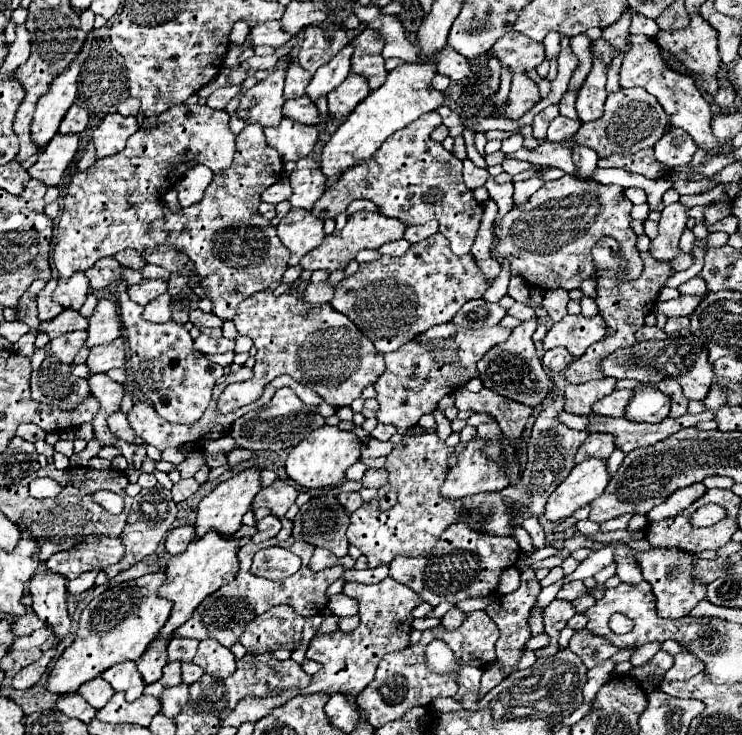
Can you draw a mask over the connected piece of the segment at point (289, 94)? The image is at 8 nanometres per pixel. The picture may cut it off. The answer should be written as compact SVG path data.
M291 63L287 69L287 85L285 85L285 97L295 99L305 95L305 87L309 85L313 75L309 75L299 63Z

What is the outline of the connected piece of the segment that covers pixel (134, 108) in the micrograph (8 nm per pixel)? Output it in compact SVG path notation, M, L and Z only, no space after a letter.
M129 97L129 99L125 99L125 101L119 105L119 113L121 113L121 115L125 115L125 117L127 117L127 115L137 115L139 107L141 107L139 99Z

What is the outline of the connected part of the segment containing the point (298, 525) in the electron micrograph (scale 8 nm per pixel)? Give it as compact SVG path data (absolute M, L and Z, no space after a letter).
M321 495L321 497L313 497L309 503L305 503L299 509L297 517L293 519L293 537L305 539L315 547L325 547L337 557L345 557L349 547L345 537L347 527L349 527L349 513L339 505L339 501L333 495Z

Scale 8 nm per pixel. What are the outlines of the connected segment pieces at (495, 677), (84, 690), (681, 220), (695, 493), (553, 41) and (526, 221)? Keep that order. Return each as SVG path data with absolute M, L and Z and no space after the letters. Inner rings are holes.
M495 663L495 665L489 667L489 669L485 669L483 679L481 679L481 697L483 697L485 693L489 693L495 685L499 685L503 679L505 679L505 673L501 671L501 665L499 665L499 663Z
M97 677L97 679L93 679L93 681L85 683L85 685L81 685L81 689L79 689L79 695L85 701L89 701L93 705L93 709L105 707L105 703L113 697L113 693L115 693L113 687L109 687L109 683L103 681L101 677Z
M673 203L661 211L661 221L659 221L659 235L651 241L649 253L657 261L673 261L679 253L679 239L685 231L687 223L687 207L681 203Z
M693 483L689 487L683 487L681 491L675 491L673 495L669 495L669 499L665 499L665 503L657 505L653 511L647 513L647 521L661 521L661 519L679 515L685 507L689 507L693 501L697 501L705 491L707 489L703 483Z
M549 33L547 37L545 37L545 41L543 41L543 45L545 45L545 51L547 51L547 59L555 59L557 55L559 55L559 35L557 33Z
M565 175L557 181L547 181L537 193L529 197L525 205L515 205L505 217L501 227L495 231L501 237L499 247L491 253L497 261L507 259L511 265L513 275L521 275L531 287L539 289L581 289L581 283L585 279L597 279L597 267L591 257L593 245L601 237L613 237L617 239L621 247L621 267L617 277L621 281L633 281L643 271L643 263L639 257L639 251L635 247L637 235L631 229L631 207L633 203L623 195L623 189L619 185L601 185L591 179L577 179L573 175Z

